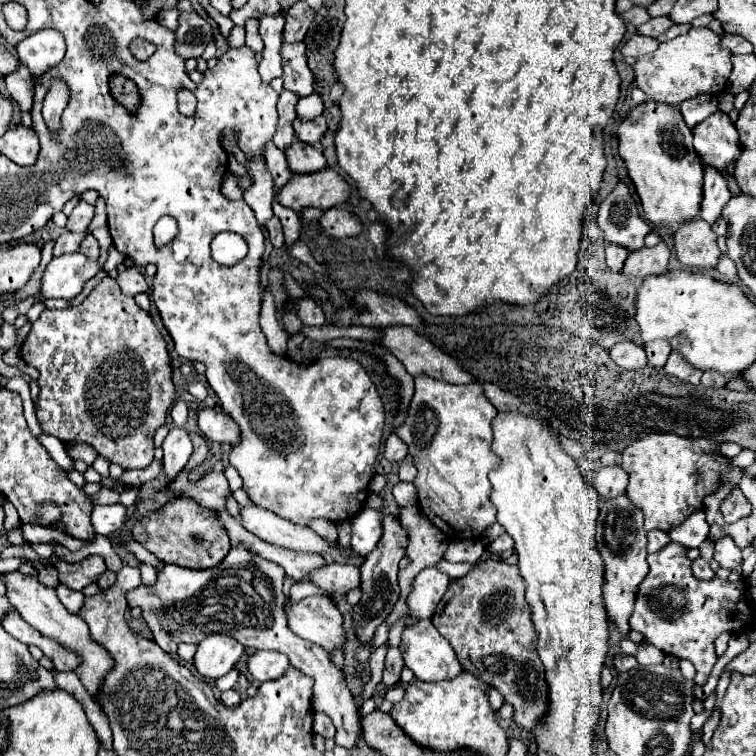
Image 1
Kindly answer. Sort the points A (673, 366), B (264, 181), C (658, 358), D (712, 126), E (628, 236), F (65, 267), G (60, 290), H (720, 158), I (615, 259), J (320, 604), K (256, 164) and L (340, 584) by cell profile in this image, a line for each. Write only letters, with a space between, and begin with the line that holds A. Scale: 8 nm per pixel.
A
B K
C
D H
E
F G
I
J
L

